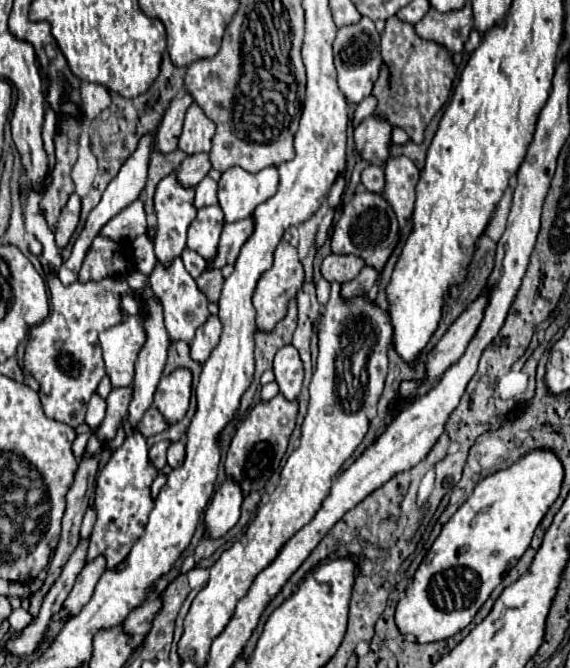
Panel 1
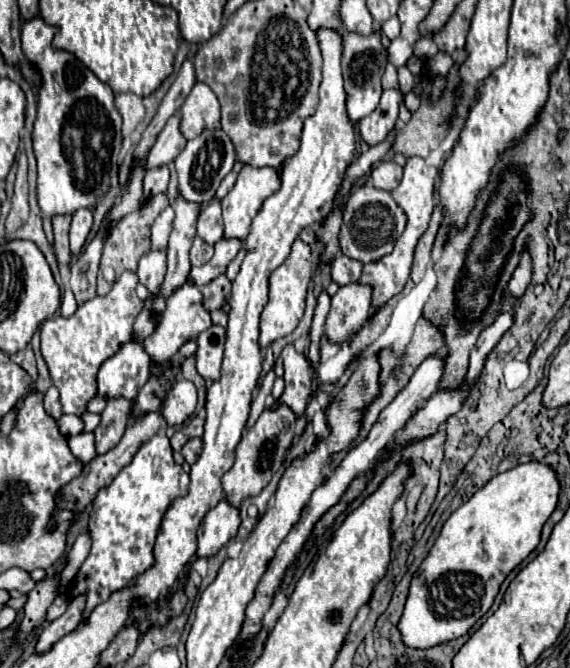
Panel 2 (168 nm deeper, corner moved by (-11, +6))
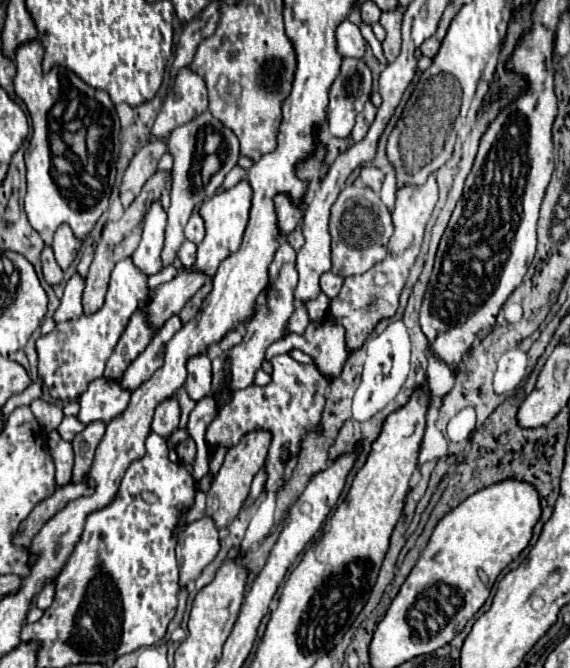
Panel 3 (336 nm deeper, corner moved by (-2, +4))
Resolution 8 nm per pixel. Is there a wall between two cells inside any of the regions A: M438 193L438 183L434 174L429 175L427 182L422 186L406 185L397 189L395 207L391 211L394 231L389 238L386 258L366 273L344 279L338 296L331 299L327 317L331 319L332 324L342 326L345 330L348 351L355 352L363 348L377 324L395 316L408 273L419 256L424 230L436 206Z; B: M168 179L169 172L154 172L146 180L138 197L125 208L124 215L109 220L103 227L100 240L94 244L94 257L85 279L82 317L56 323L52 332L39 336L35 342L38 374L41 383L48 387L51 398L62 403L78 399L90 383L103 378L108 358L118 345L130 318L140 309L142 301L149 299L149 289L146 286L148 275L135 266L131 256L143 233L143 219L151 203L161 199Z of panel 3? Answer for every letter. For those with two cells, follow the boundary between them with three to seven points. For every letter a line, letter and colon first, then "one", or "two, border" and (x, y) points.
A: one
B: two, border (130, 257), (123, 258), (113, 268), (102, 305), (93, 313), (83, 315)

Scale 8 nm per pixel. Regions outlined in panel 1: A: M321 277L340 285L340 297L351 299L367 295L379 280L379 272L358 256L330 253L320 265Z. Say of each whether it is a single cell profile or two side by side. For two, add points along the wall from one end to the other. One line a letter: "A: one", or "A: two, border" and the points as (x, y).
A: two, border (366, 265), (351, 280), (341, 284)

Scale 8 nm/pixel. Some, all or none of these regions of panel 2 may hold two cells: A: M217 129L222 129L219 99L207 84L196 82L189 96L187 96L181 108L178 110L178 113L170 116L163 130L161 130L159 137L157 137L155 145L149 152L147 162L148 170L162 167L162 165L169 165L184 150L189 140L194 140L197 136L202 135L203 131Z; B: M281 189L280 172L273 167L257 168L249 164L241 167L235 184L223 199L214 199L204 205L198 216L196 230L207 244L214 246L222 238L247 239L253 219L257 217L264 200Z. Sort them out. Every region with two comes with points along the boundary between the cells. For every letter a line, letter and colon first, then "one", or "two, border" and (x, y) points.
A: two, border (179, 112), (179, 129), (187, 141)
B: two, border (219, 200), (222, 218), (224, 236)

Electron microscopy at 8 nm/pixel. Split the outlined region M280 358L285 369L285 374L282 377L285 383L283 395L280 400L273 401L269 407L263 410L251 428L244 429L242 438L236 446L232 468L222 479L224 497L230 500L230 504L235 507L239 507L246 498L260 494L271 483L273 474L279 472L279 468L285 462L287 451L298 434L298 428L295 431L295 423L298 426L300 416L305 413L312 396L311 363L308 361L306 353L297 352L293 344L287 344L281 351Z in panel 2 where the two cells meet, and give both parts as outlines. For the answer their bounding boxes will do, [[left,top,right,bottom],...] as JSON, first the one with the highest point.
[[270,344,312,419],[222,403,299,507]]

